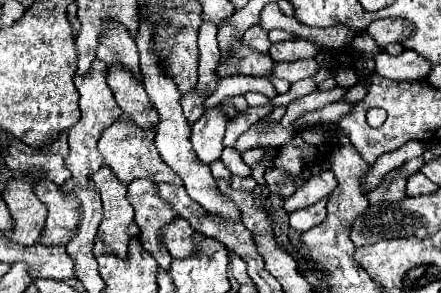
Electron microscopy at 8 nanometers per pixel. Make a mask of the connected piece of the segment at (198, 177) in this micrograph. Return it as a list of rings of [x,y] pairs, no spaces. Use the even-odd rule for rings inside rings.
[[[142,20],[134,40],[140,50],[140,70],[144,74],[144,88],[150,96],[150,102],[154,104],[154,108],[160,114],[160,124],[158,124],[154,144],[156,144],[162,160],[184,180],[184,188],[192,200],[196,200],[208,212],[218,212],[224,218],[236,222],[236,220],[240,220],[240,212],[238,212],[236,204],[232,200],[228,200],[226,196],[222,196],[222,192],[216,188],[214,176],[210,174],[210,166],[204,166],[200,162],[200,158],[196,158],[196,152],[192,150],[192,144],[188,142],[188,134],[192,128],[190,128],[190,124],[182,112],[182,106],[180,106],[182,94],[178,92],[172,78],[168,78],[168,74],[164,74],[164,70],[160,70],[160,62],[156,62],[156,54],[152,54],[152,34],[156,34],[156,26],[148,20]]]

